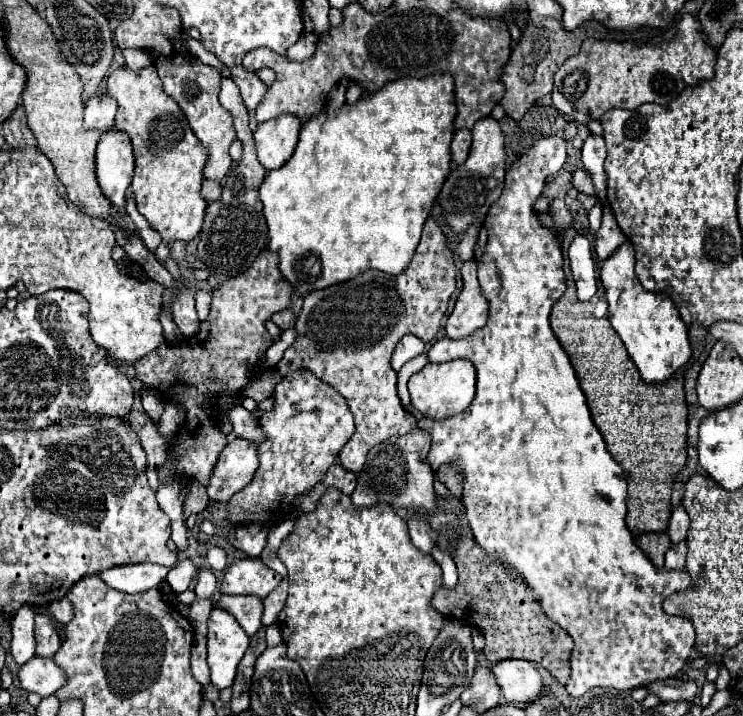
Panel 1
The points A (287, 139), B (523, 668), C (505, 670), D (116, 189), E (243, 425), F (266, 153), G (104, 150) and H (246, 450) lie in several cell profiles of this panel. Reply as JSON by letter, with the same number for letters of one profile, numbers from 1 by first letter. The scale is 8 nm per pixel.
{"A":1,"B":2,"C":2,"D":3,"E":4,"F":1,"G":3,"H":5}

